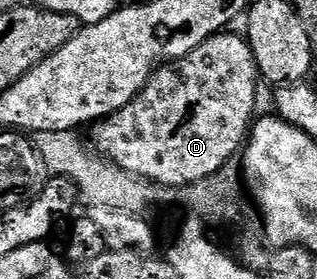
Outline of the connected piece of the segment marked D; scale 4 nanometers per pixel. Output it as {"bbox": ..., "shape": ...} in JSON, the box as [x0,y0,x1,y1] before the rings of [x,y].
{"bbox":[91,30,259,189],"shape":[[[222,30],[215,36],[207,37],[195,50],[191,50],[191,54],[187,54],[178,60],[170,60],[162,63],[154,71],[153,75],[150,76],[149,81],[141,87],[140,94],[130,104],[123,106],[123,110],[107,116],[103,120],[96,121],[91,128],[91,131],[93,131],[93,140],[91,139],[92,147],[104,159],[109,160],[113,164],[117,164],[123,171],[129,172],[132,176],[136,176],[146,182],[152,182],[158,186],[174,189],[184,188],[187,184],[199,182],[211,174],[220,172],[222,168],[226,167],[232,161],[229,159],[236,152],[238,155],[242,151],[243,145],[250,135],[251,125],[255,120],[253,111],[257,108],[257,80],[259,81],[257,63],[255,62],[255,54],[251,50],[248,39],[244,35],[236,36],[233,30]]]}

